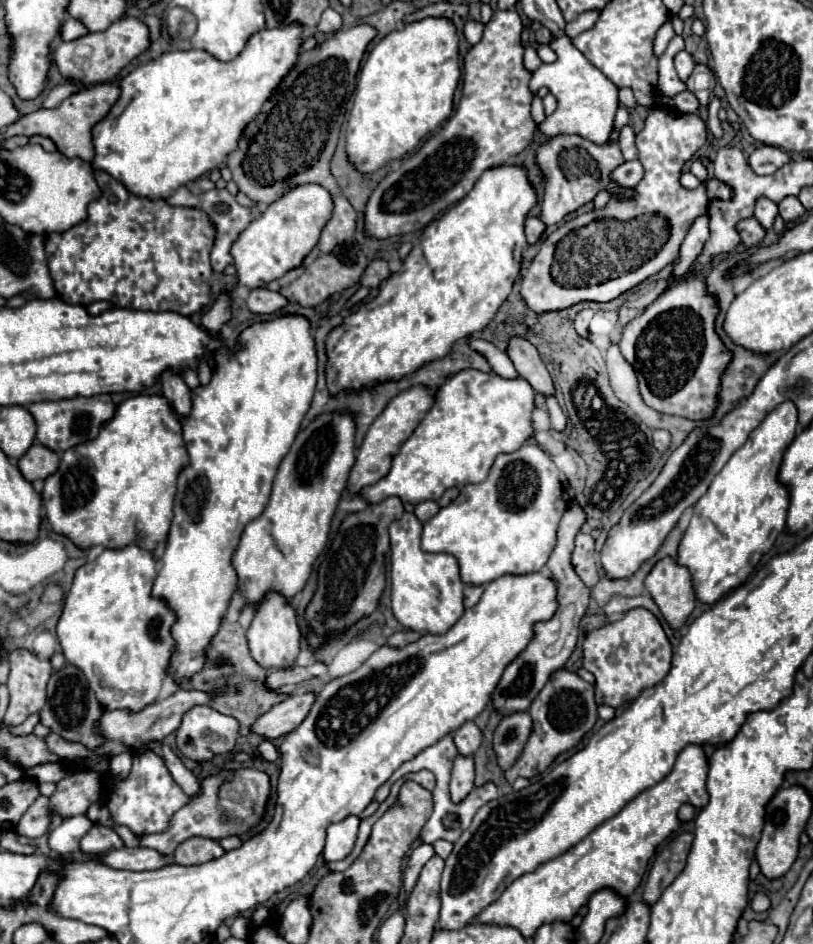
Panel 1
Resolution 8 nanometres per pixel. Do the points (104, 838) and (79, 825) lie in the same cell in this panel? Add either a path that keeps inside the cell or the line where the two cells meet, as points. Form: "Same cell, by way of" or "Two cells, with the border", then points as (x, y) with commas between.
Two cells, with the border (80, 855), (80, 841), (84, 838), (84, 835), (86, 835), (86, 833), (88, 833), (88, 831), (92, 829), (92, 827), (95, 824)

